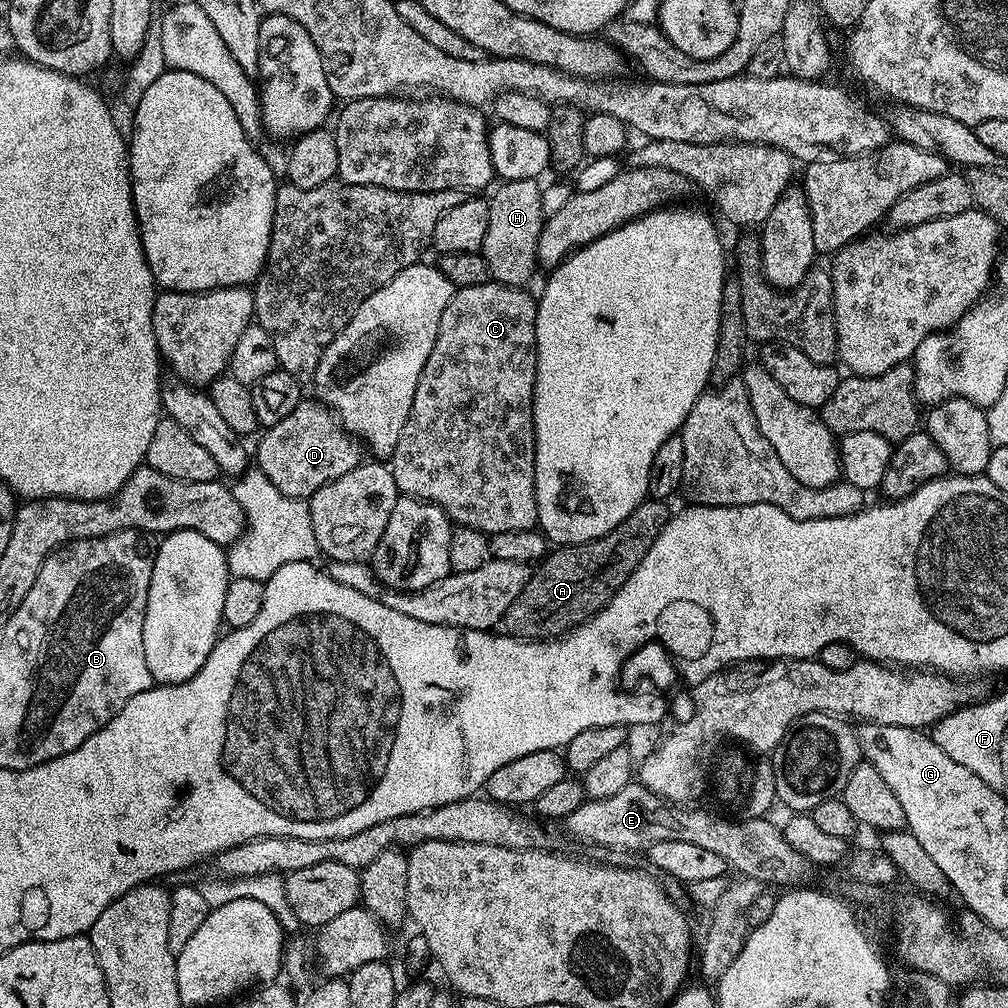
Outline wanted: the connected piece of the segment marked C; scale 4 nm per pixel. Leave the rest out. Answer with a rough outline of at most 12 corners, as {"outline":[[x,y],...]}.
{"outline":[[453,291],[397,493],[538,524],[537,301]]}

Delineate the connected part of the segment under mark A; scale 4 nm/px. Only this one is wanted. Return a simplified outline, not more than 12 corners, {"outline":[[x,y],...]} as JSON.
{"outline":[[645,498],[602,538],[549,551],[503,609],[517,640],[603,613],[670,515]]}

